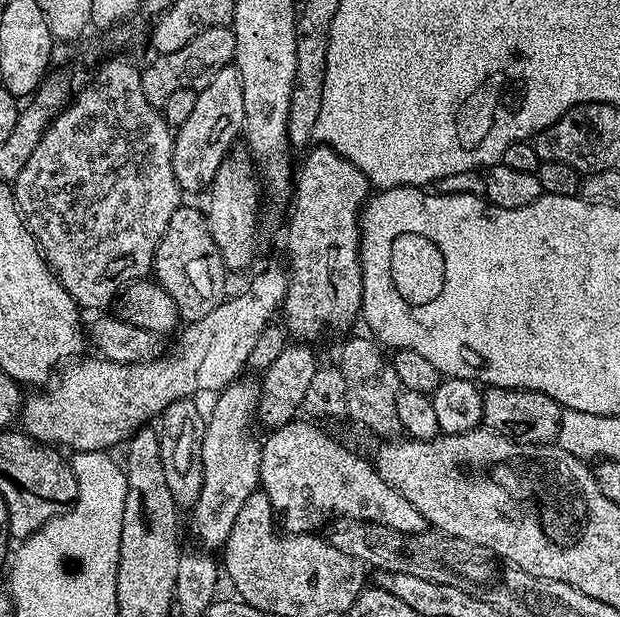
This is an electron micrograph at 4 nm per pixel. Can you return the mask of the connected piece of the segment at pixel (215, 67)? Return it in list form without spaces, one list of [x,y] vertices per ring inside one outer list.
[[[229,25],[209,26],[206,30],[200,30],[198,35],[184,48],[176,48],[176,52],[158,54],[145,67],[141,67],[142,91],[152,105],[161,107],[173,96],[180,92],[180,88],[199,91],[203,86],[212,84],[213,78],[220,73],[220,68],[231,65],[236,52],[236,36]]]

